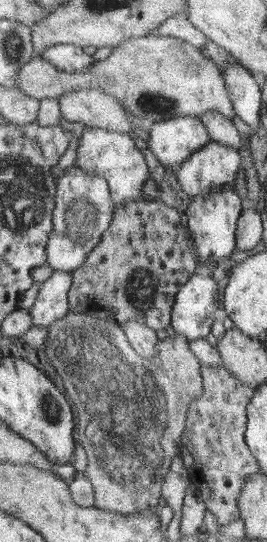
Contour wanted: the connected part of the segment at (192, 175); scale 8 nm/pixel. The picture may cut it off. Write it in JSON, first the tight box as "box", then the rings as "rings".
{"box":[177,141,242,197],"rings":[[[212,141],[196,150],[180,166],[177,176],[186,193],[195,197],[232,185],[242,167],[239,147]]]}

